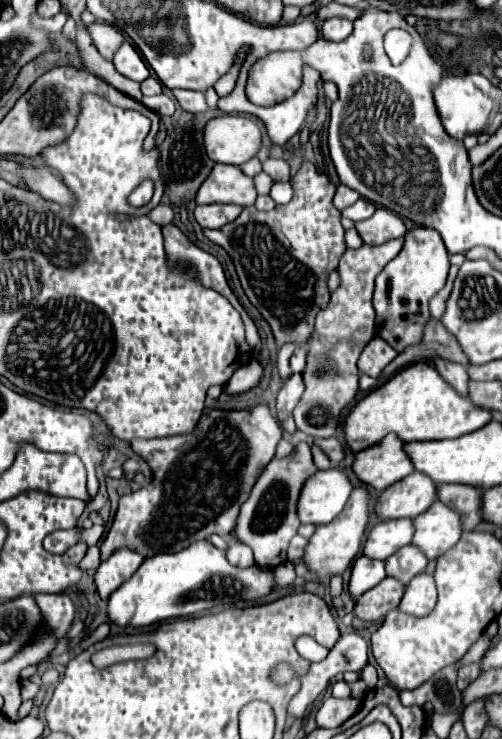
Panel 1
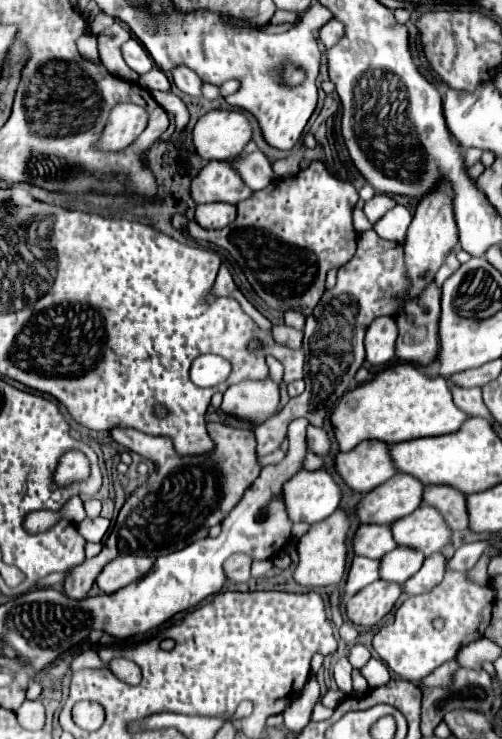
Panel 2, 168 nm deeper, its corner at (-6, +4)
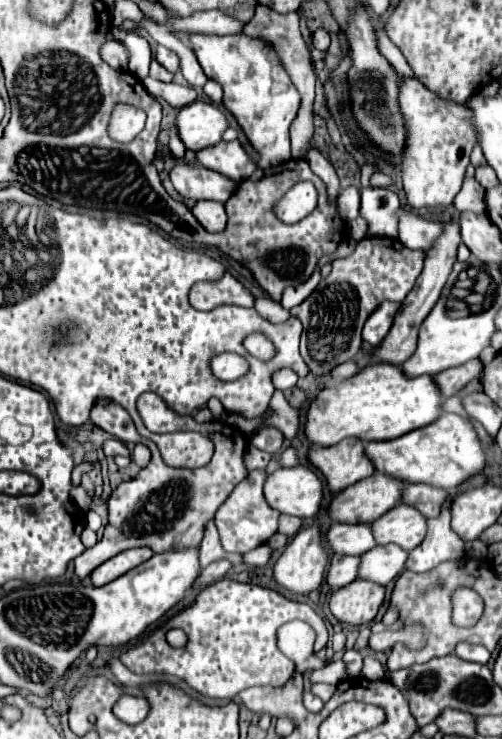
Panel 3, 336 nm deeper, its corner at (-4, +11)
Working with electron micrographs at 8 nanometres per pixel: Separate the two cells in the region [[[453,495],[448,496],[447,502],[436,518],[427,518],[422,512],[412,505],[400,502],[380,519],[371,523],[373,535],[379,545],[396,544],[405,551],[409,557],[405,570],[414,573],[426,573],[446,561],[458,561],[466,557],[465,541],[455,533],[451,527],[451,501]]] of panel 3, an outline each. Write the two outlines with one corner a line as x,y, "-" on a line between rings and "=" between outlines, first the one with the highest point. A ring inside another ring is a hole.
451,494
438,517
427,518
427,535
418,547
409,551
405,570
426,573
442,562
466,557
465,541
451,527
452,500
=
400,502
373,521
371,527
378,546
396,544
405,551
412,551
427,535
427,517
412,505

